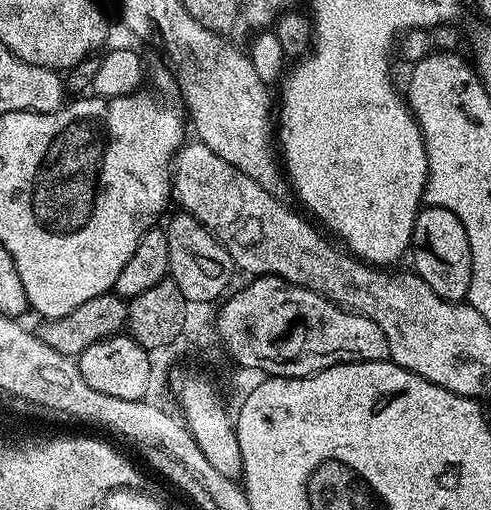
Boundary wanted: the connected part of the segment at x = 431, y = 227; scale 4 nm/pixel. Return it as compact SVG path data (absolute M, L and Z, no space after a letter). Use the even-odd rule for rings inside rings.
M426 206L419 211L414 223L412 256L413 252L413 271L440 299L455 302L465 301L468 294L468 282L472 274L470 243L460 218L456 218L456 214L452 214L452 210Z

